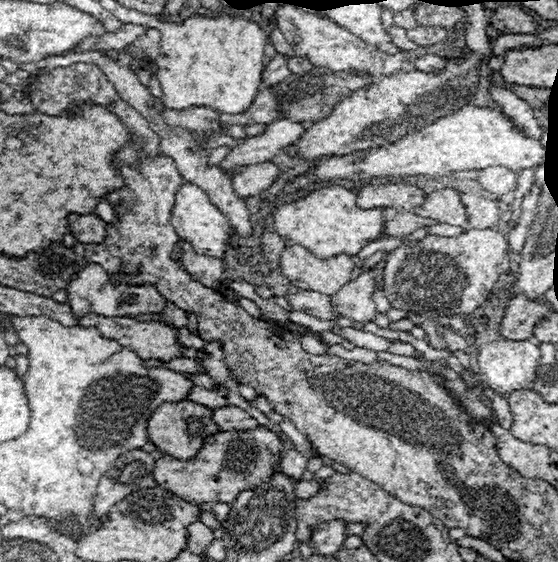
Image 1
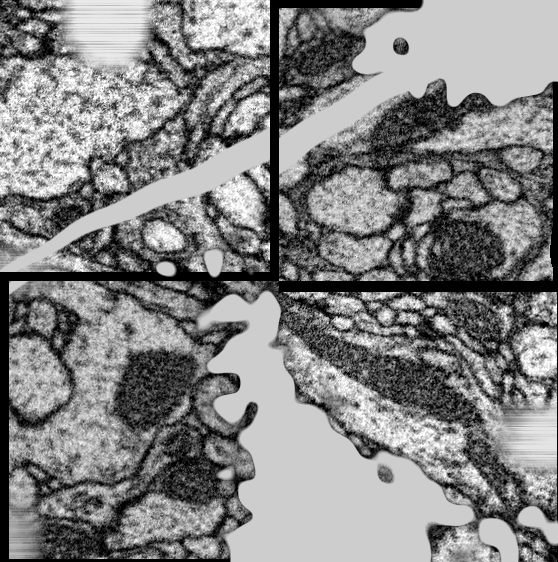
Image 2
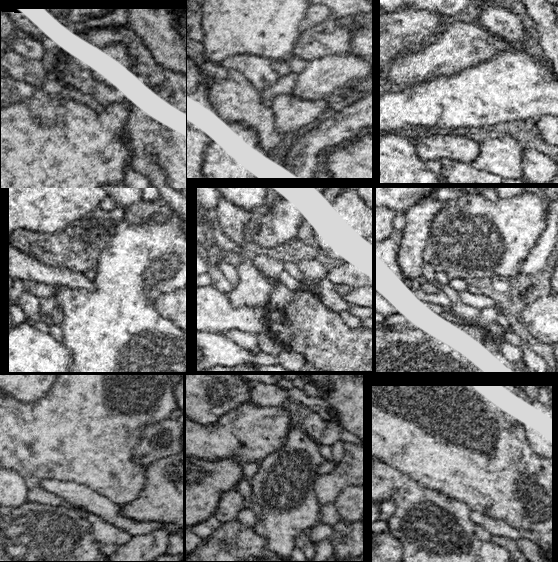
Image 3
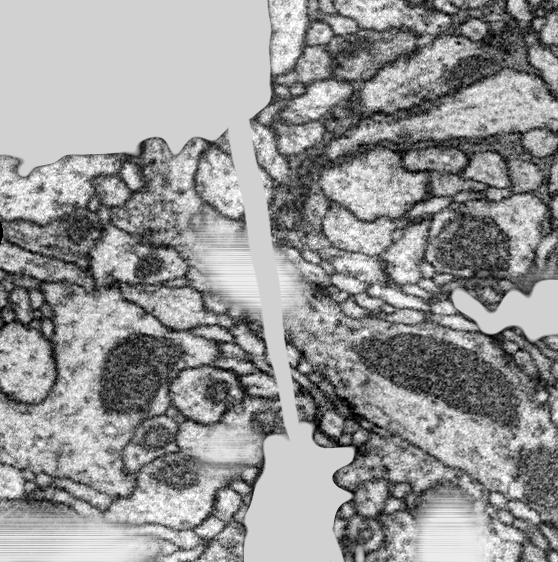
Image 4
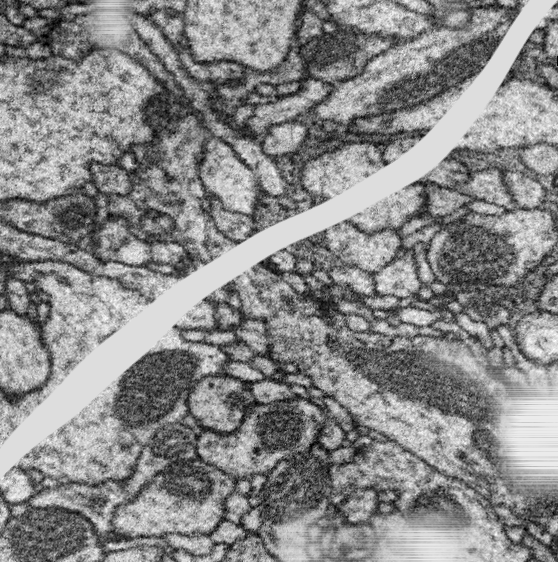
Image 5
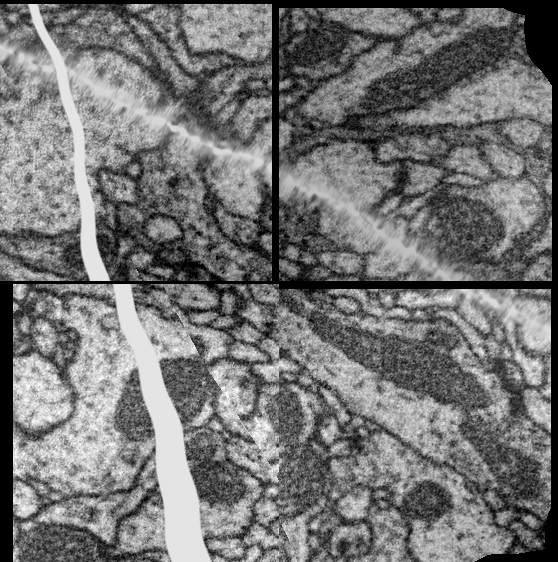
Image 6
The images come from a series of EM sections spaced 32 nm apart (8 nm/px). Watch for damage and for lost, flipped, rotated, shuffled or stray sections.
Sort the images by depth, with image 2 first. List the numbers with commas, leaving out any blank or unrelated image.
2, 6, 5, 1, 4, 3

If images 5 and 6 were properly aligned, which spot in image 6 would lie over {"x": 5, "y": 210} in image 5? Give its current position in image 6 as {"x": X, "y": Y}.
{"x": 15, "y": 246}

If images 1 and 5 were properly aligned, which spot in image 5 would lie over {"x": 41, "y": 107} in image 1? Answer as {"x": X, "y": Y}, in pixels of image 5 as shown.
{"x": 63, "y": 53}

